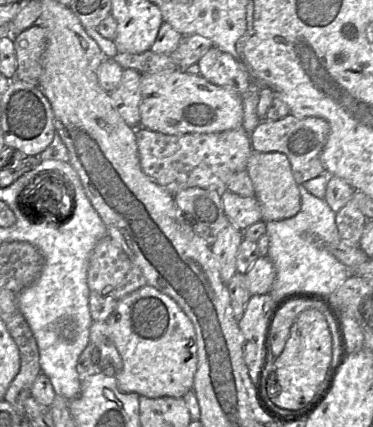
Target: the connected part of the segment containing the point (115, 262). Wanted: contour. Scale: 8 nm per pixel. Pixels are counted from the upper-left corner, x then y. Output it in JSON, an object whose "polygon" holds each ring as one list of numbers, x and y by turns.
{"polygon":[[110,236,102,238,91,253,87,284,90,291,116,300,148,285,141,269]]}

